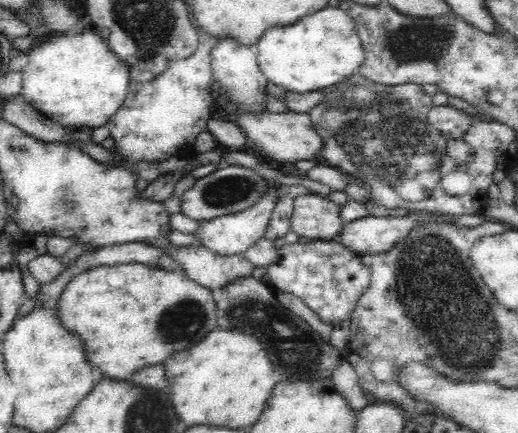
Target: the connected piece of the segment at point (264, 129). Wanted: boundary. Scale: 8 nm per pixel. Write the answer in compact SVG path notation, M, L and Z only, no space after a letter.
M294 111L248 113L236 112L232 117L233 121L243 130L248 141L251 141L261 153L265 153L271 160L280 163L295 163L299 159L313 159L318 162L320 157L320 148L323 147L321 137L313 129L313 121L309 114L297 113Z

